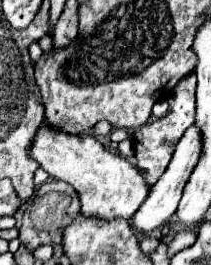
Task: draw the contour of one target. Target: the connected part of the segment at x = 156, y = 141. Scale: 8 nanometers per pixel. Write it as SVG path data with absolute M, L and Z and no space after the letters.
M189 74L185 76L185 80L181 80L173 94L169 96L169 112L155 120L155 122L149 122L145 126L141 126L135 134L133 134L133 152L135 152L135 160L137 160L137 166L141 170L145 170L145 178L149 184L155 184L161 174L165 172L169 160L171 160L171 154L175 150L175 144L179 142L179 138L183 136L183 132L187 130L187 126L193 124L195 120L195 74Z

